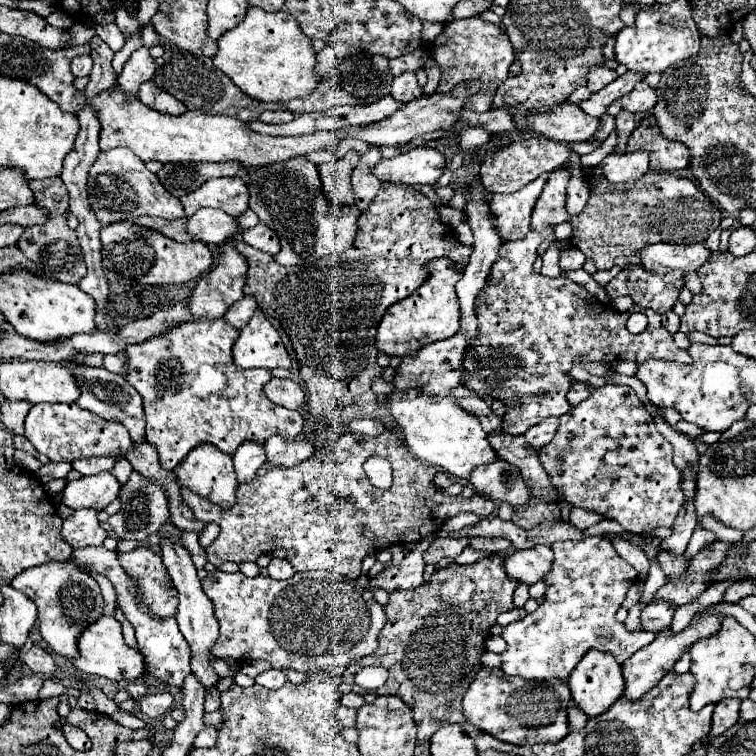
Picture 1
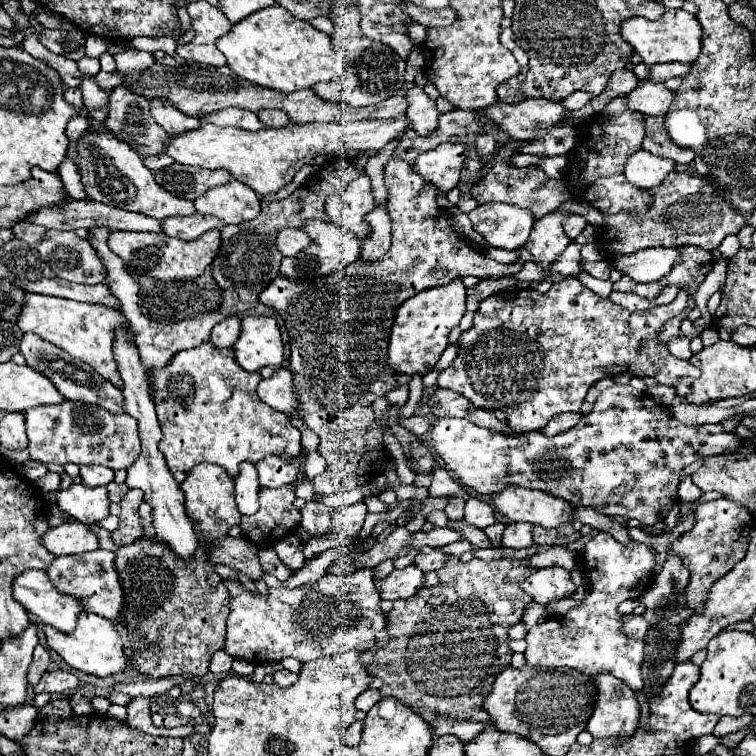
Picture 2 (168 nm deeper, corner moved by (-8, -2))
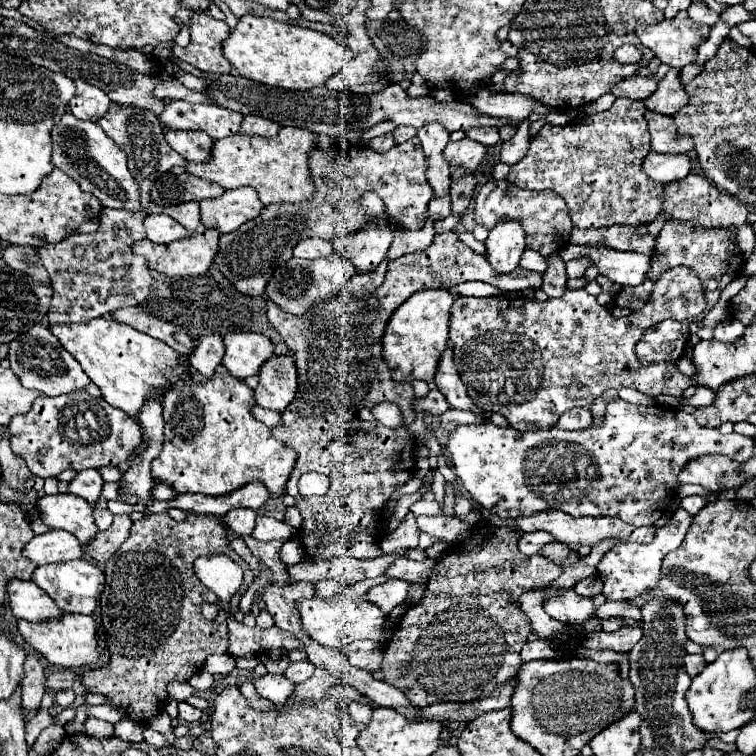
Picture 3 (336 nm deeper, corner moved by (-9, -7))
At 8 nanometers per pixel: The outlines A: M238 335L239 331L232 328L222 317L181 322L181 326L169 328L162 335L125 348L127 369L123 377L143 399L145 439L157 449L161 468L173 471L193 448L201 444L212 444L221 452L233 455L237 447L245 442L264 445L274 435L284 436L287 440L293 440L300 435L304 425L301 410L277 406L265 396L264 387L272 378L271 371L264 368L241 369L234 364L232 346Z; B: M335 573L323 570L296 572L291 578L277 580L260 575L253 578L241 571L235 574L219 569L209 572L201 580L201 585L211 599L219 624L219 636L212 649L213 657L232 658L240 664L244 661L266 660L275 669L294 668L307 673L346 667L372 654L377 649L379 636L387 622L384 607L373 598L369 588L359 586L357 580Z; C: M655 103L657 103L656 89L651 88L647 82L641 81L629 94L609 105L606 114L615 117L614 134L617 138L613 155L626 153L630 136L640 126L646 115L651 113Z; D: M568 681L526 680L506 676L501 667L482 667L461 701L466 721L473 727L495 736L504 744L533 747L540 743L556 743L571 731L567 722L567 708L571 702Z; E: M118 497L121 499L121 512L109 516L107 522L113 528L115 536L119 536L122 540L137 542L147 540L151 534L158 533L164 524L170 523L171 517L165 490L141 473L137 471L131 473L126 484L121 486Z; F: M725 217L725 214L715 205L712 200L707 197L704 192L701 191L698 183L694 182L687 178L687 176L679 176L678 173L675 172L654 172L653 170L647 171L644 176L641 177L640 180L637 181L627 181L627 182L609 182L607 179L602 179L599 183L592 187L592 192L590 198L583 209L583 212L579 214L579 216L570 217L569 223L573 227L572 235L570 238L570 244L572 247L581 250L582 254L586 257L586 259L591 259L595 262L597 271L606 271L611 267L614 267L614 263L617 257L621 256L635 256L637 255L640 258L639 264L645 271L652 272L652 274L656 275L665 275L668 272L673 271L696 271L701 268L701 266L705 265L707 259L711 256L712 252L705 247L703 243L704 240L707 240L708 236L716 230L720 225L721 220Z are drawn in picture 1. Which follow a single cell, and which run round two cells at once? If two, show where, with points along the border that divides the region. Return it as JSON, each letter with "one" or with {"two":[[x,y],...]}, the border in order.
{"A":"one","B":"one","C":{"two":[[647,113],[644,111],[622,110],[614,116]]},"D":"one","E":"one","F":{"two":[[702,243],[699,241],[684,243],[659,241],[645,246],[637,254]]}}

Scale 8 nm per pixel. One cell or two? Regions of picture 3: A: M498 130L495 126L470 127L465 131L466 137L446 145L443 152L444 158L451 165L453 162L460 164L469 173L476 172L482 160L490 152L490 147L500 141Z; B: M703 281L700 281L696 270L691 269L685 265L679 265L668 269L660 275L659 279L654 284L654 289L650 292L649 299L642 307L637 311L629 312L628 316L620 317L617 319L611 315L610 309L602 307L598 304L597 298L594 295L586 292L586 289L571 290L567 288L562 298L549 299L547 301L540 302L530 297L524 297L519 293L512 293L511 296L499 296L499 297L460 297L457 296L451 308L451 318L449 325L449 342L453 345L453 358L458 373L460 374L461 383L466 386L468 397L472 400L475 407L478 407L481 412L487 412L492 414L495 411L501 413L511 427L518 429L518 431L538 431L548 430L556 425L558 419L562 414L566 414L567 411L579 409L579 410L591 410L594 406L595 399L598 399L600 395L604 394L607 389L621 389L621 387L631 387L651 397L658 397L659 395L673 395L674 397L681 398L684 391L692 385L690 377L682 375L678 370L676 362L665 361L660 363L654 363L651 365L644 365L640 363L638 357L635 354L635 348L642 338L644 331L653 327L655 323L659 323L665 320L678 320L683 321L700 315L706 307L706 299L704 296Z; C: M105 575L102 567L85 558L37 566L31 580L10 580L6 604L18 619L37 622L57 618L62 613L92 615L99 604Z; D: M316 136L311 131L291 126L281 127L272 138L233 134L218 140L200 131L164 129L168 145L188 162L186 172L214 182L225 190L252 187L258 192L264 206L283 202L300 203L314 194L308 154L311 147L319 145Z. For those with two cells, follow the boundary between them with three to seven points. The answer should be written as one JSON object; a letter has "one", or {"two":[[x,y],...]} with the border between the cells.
{"A":{"two":[[466,136],[478,141],[489,147]]},"B":"one","C":{"two":[[30,580],[35,582],[63,612]]},"D":{"two":[[214,140],[208,160],[201,163],[188,162]]}}

